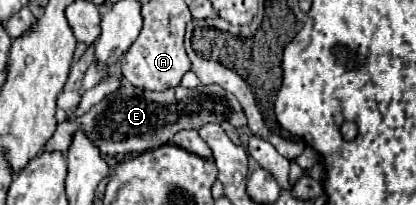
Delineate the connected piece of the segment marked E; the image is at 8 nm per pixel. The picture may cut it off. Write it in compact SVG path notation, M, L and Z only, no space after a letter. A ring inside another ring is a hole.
M126 83L118 91L104 97L104 101L94 105L86 115L74 121L58 123L56 133L46 143L46 151L56 149L66 153L72 133L76 129L82 129L100 147L104 155L142 153L170 143L170 139L182 129L200 129L206 123L220 125L222 121L228 121L234 127L246 125L246 115L242 111L242 105L236 101L232 93L224 91L220 85L200 85L196 89L184 89L178 85L174 89L152 93L152 91L136 89L134 85Z

